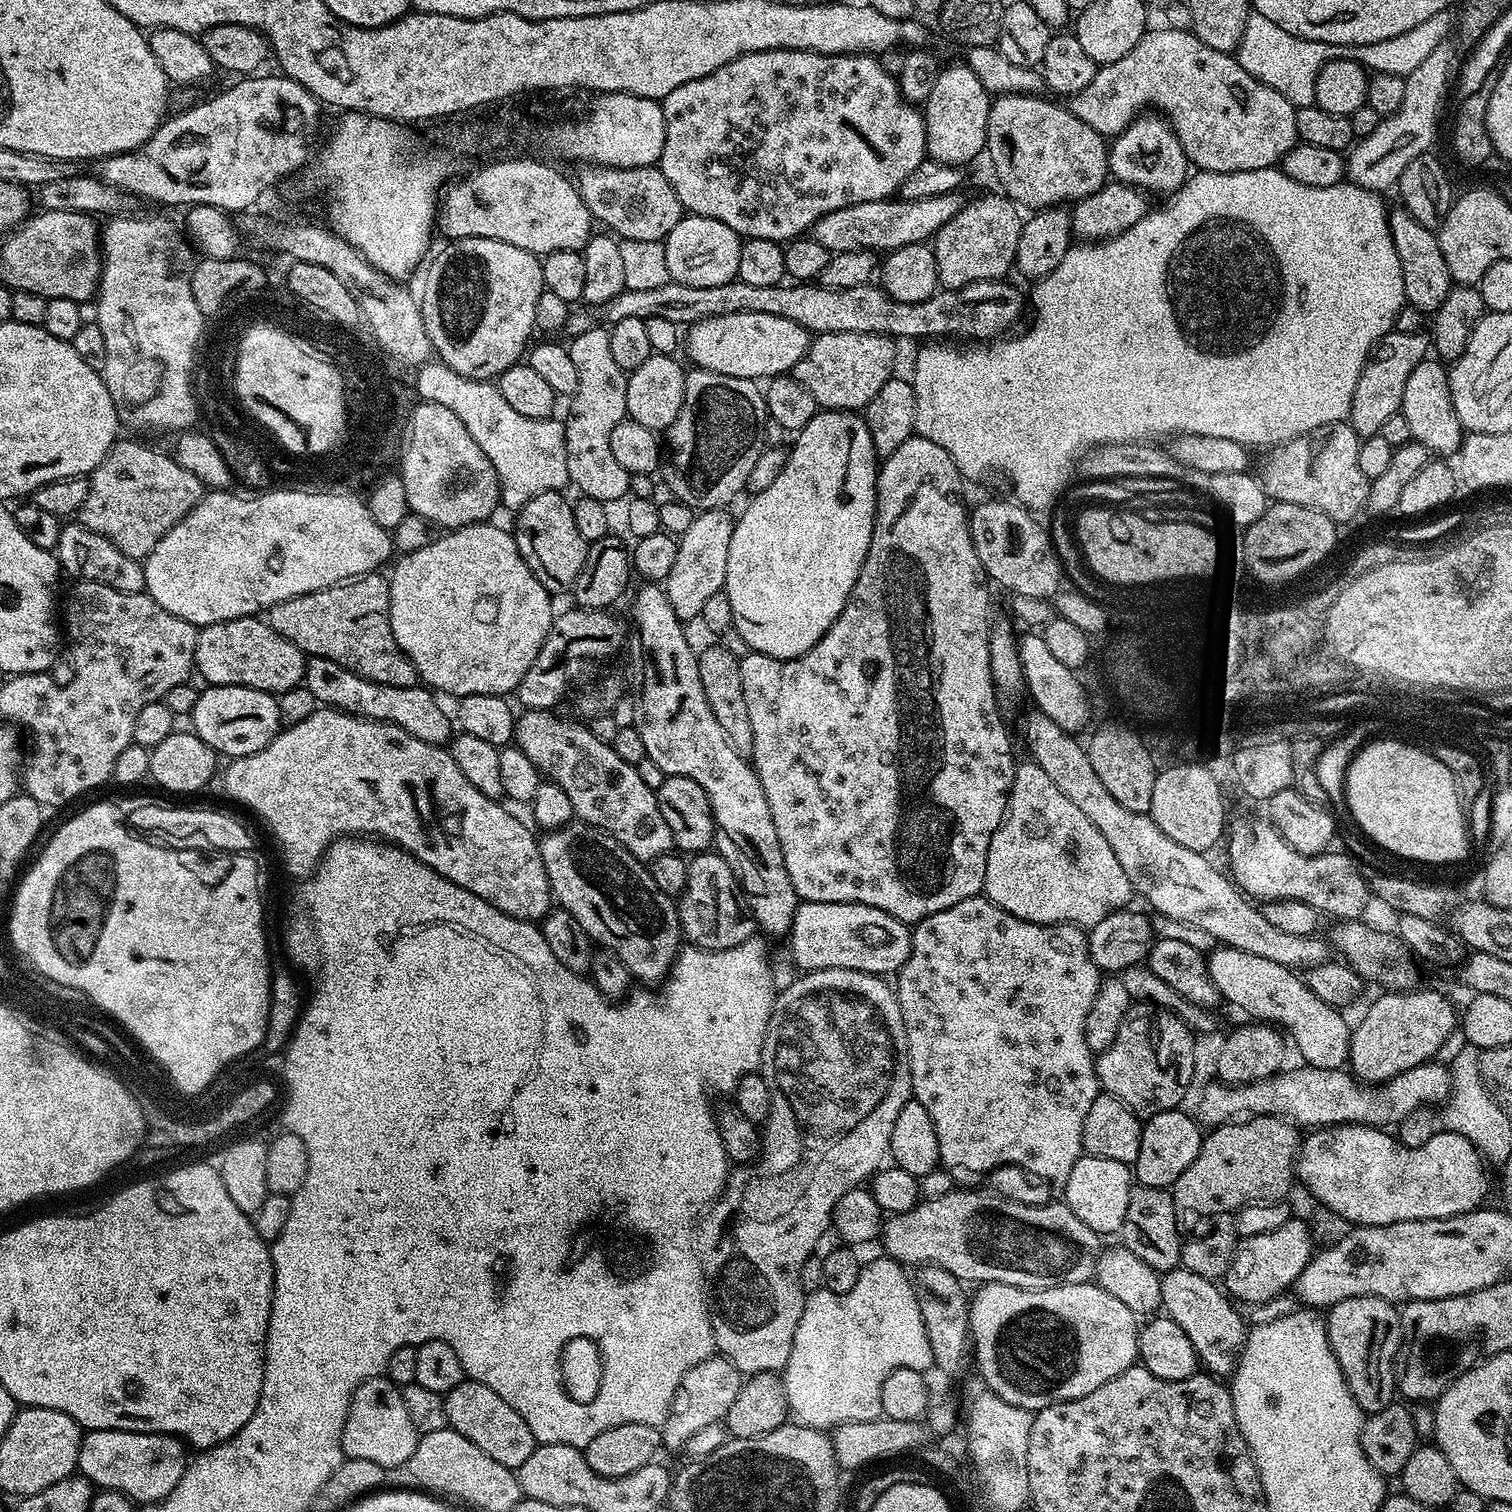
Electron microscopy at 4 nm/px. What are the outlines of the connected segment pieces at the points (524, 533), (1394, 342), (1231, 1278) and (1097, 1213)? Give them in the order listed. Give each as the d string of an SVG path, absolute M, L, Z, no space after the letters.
M563 491L543 492L530 498L530 502L518 510L517 516L520 517L516 520L516 528L514 527L516 545L526 566L530 566L534 578L538 578L538 582L542 582L550 594L567 593L571 589L582 570L582 562L586 562L589 546L589 541L578 534L572 500L564 495Z
M1423 331L1387 332L1376 345L1367 366L1362 370L1358 386L1354 392L1348 420L1357 436L1379 436L1382 426L1390 418L1398 415L1402 406L1402 394L1406 391L1406 381L1410 370L1418 366L1429 355L1430 340Z
M1299 1218L1287 1220L1278 1226L1278 1230L1266 1230L1266 1234L1254 1234L1241 1239L1228 1273L1222 1277L1223 1287L1227 1295L1241 1305L1264 1304L1274 1299L1279 1292L1287 1288L1289 1291L1304 1267L1312 1261L1313 1255L1312 1232L1307 1222Z
M1082 1154L1078 1162L1074 1162L1074 1170L1070 1170L1070 1178L1062 1186L1063 1203L1090 1230L1099 1232L1101 1237L1119 1233L1122 1222L1126 1218L1126 1206L1130 1206L1130 1194L1134 1187L1134 1172L1122 1162L1113 1162L1111 1158L1098 1158Z

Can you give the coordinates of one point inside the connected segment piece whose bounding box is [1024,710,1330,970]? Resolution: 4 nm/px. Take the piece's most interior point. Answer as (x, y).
(1183, 885)

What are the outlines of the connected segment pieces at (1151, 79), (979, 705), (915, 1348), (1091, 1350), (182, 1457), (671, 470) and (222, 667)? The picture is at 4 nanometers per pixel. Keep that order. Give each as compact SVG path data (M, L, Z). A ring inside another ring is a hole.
M1167 26L1155 28L1153 27L1145 32L1144 37L1138 42L1138 46L1134 46L1134 50L1130 50L1130 54L1118 58L1118 62L1099 65L1094 74L1094 82L1090 82L1090 86L1085 86L1083 90L1078 90L1078 94L1067 97L1066 107L1072 111L1074 118L1082 118L1082 122L1086 122L1086 126L1090 126L1090 130L1094 130L1100 136L1114 138L1119 132L1126 130L1126 126L1130 126L1133 120L1147 109L1144 107L1149 104L1152 107L1149 109L1155 110L1172 125L1189 165L1193 169L1202 172L1253 172L1254 170L1271 168L1298 143L1297 105L1293 101L1288 100L1282 94L1278 94L1278 90L1270 90L1270 86L1266 86L1262 82L1258 82L1250 74L1246 74L1246 70L1242 70L1242 66L1235 55L1210 50L1210 46L1206 46L1206 42L1202 42L1198 37L1192 35L1191 31Z
M914 434L894 450L894 454L883 457L876 474L876 517L872 527L870 538L870 550L866 554L866 562L862 562L862 570L858 574L858 582L854 582L854 590L850 590L850 598L846 606L842 606L842 614L822 634L819 642L806 654L795 656L792 660L779 660L773 656L767 656L761 652L749 651L748 655L740 657L740 673L742 674L742 694L746 698L746 706L750 710L750 726L754 729L754 750L750 757L750 763L756 769L758 778L762 782L762 790L766 794L766 802L770 802L770 818L774 818L774 830L778 830L778 842L782 846L782 858L786 862L786 874L790 874L790 882L794 882L794 890L801 901L810 902L834 902L835 904L865 904L874 906L878 910L886 910L894 918L898 918L903 924L915 926L930 914L938 914L938 910L946 910L966 898L974 898L981 895L984 890L984 879L986 878L986 854L990 850L990 838L998 830L998 826L1004 821L1004 812L1008 809L1008 792L1014 782L1016 773L1017 757L1012 757L1012 740L1008 737L1008 728L1000 717L1000 704L996 701L998 689L992 680L990 670L990 623L988 624L988 592L984 589L986 577L978 562L978 554L974 550L972 535L968 529L969 509L964 509L964 500L960 497L960 484L962 477L960 471L954 466L954 458L938 446L930 436Z
M887 1258L879 1259L872 1260L869 1264L867 1261L861 1267L858 1274L858 1282L854 1282L854 1287L851 1290L846 1290L846 1294L834 1294L829 1288L825 1287L821 1287L818 1292L807 1293L804 1301L804 1309L802 1310L802 1318L798 1318L798 1330L794 1330L794 1342L790 1346L790 1358L786 1362L782 1373L789 1413L799 1423L805 1424L807 1428L831 1430L837 1428L839 1424L845 1424L846 1422L870 1422L871 1420L879 1420L882 1416L882 1382L886 1382L886 1378L891 1372L899 1368L909 1368L910 1370L927 1373L933 1367L930 1338L926 1338L926 1326L922 1318L922 1310L918 1306L918 1298L916 1297L916 1289L913 1281L910 1279L909 1273L907 1276L904 1273L907 1271L901 1265L897 1264L895 1260Z
M1089 1282L1086 1284L1059 1284L1053 1288L1015 1288L1009 1284L981 1284L975 1289L976 1297L971 1297L968 1305L968 1331L970 1333L970 1348L975 1354L976 1351L976 1368L980 1371L980 1376L984 1379L984 1388L989 1393L1002 1398L1010 1406L1024 1407L1032 1413L1041 1412L1046 1406L1057 1404L1063 1400L1073 1400L1082 1398L1082 1394L1090 1394L1102 1386L1102 1382L1110 1382L1122 1370L1133 1367L1138 1360L1138 1331L1137 1313L1131 1312L1130 1309L1118 1302L1114 1294L1106 1294L1099 1284Z
M88 1430L83 1433L80 1442L80 1453L76 1467L79 1475L92 1483L97 1489L109 1488L115 1492L121 1492L132 1501L133 1505L143 1506L145 1504L156 1504L159 1500L165 1500L178 1486L185 1468L190 1459L186 1451L186 1445L179 1436L162 1434L161 1432L127 1432L126 1430Z
M705 368L689 371L684 378L684 397L678 418L666 430L666 455L662 460L662 473L675 499L688 504L693 510L729 507L728 503L747 489L750 469L764 453L764 423L768 420L768 408L764 404L763 391L753 381L711 372Z
M243 616L221 624L206 624L196 637L195 671L212 686L246 686L279 694L299 688L304 683L306 657L294 642L282 638L269 626L267 619Z

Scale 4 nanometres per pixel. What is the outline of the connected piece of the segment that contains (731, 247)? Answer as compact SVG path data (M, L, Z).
M685 214L662 241L670 281L686 286L722 286L738 277L742 238L730 226L714 218Z

